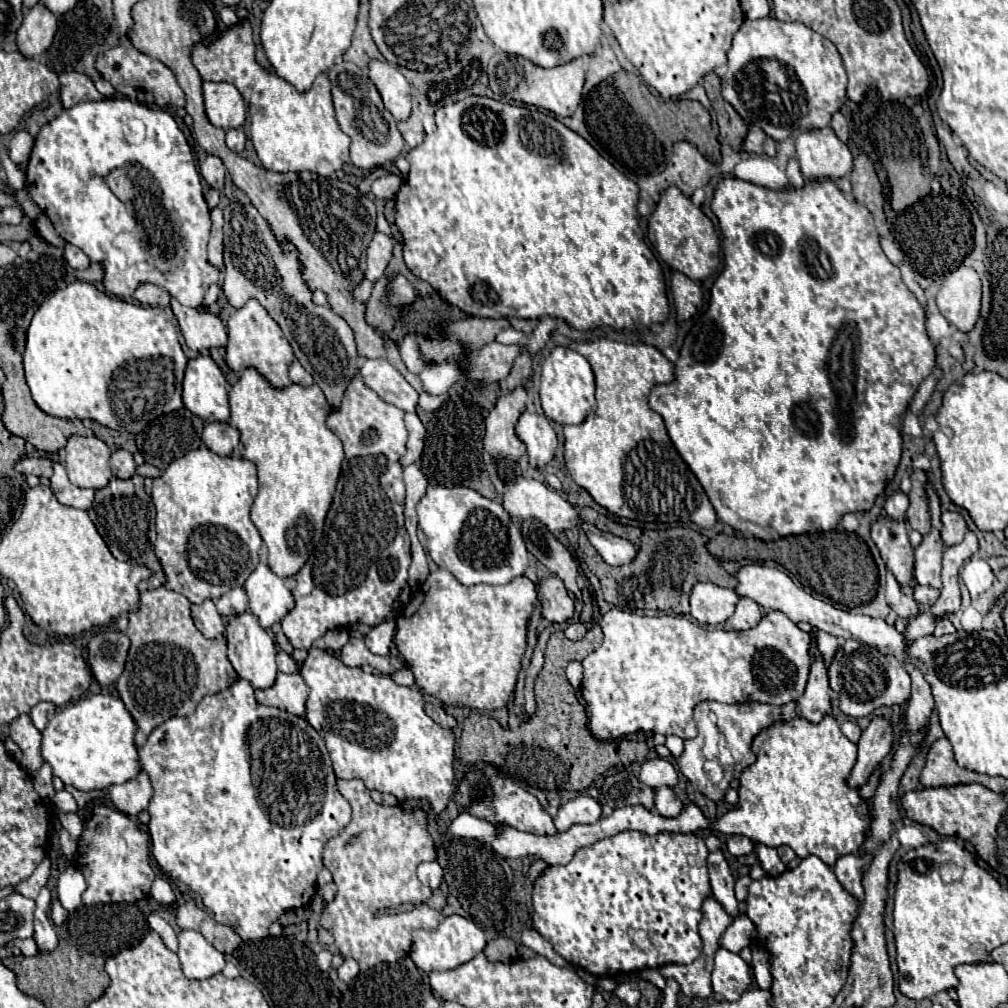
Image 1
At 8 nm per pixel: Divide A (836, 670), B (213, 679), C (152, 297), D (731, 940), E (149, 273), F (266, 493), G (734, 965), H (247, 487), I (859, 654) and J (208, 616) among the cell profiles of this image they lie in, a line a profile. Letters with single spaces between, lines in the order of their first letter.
A I
B
C
D
E
F
G
H
J

